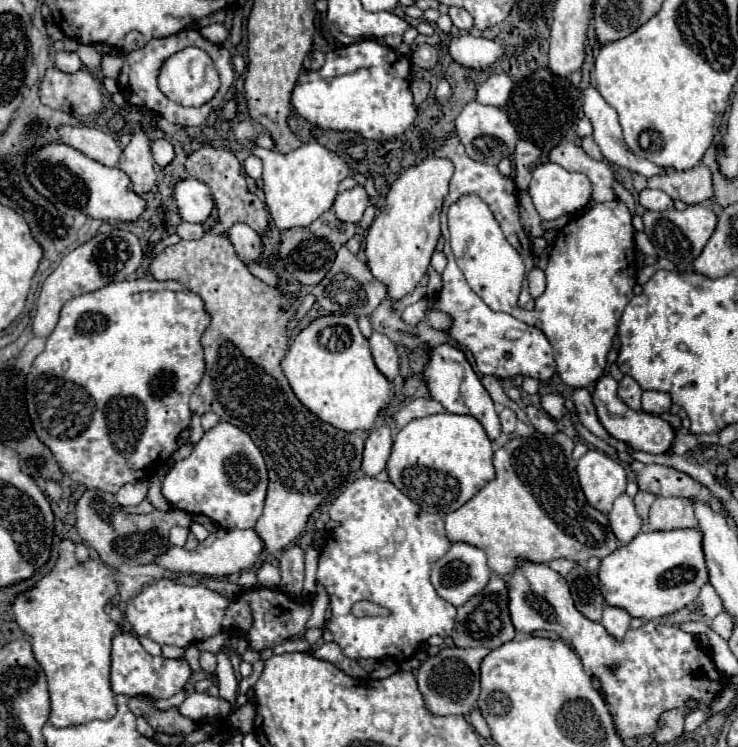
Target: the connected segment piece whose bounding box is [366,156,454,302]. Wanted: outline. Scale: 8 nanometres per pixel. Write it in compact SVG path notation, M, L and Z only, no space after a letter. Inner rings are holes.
M428 156L420 164L410 166L388 190L386 204L376 216L366 236L366 264L376 280L380 280L392 302L410 294L424 278L430 256L440 238L440 212L454 166L446 158Z

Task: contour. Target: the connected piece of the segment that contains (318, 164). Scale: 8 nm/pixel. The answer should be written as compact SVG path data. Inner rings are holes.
M302 144L298 150L292 150L288 154L256 146L252 154L262 158L264 162L262 182L266 206L278 230L288 230L294 226L310 226L320 214L332 208L332 202L338 194L338 184L352 174L348 162L342 156L326 150L320 144Z

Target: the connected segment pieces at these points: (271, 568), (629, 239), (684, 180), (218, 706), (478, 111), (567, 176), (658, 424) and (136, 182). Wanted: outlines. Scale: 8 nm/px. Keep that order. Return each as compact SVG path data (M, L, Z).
M264 562L256 570L256 576L258 576L260 586L266 586L266 588L278 588L280 586L280 572L272 562Z
M622 200L594 204L588 212L570 220L556 236L548 268L546 292L536 298L536 308L530 310L530 326L546 334L554 346L556 372L564 384L582 388L594 384L604 374L604 360L614 342L618 314L634 296L636 258L634 258L634 228L632 214Z
M704 164L678 172L668 170L662 176L648 178L648 188L662 188L672 200L700 204L712 198L712 176Z
M202 692L190 694L178 708L184 716L192 718L194 722L200 722L202 718L220 718L224 720L232 712L232 704L224 698L214 698Z
M474 100L462 108L462 112L456 116L454 124L456 124L456 134L460 136L462 144L466 146L466 152L472 158L478 158L478 162L498 164L502 156L514 154L514 146L518 142L516 130L502 110L498 110L494 106L484 106Z
M542 162L532 172L528 194L542 220L556 220L564 214L582 210L592 198L592 186L590 186L590 180L580 172L568 172L562 166L558 166L556 162Z
M602 376L598 380L594 392L592 392L596 410L598 410L598 418L606 426L606 430L610 430L610 434L614 434L614 438L634 446L634 450L644 450L644 452L650 452L650 454L664 454L664 452L668 452L670 446L672 446L672 440L674 440L674 428L668 422L664 422L662 418L656 418L652 414L646 414L646 412L630 410L618 398L616 388L618 388L618 382L612 376Z
M136 128L130 144L122 150L118 168L130 176L130 190L136 194L146 194L156 184L154 160L150 154L150 140L144 130Z

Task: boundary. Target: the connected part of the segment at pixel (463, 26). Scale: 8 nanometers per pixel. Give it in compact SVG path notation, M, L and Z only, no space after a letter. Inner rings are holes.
M450 8L450 18L452 18L452 22L454 22L454 26L456 28L460 28L462 32L468 32L472 26L474 26L474 22L472 22L472 16L464 10L464 8Z

